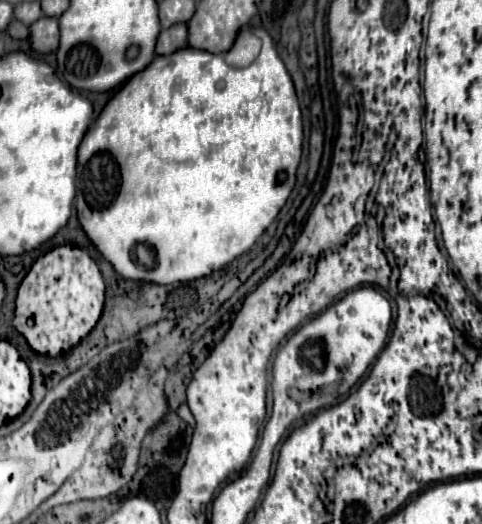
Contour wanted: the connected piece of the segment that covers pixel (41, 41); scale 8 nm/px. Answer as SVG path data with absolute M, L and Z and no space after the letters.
M42 17L30 25L30 41L38 53L50 53L58 49L58 19Z

